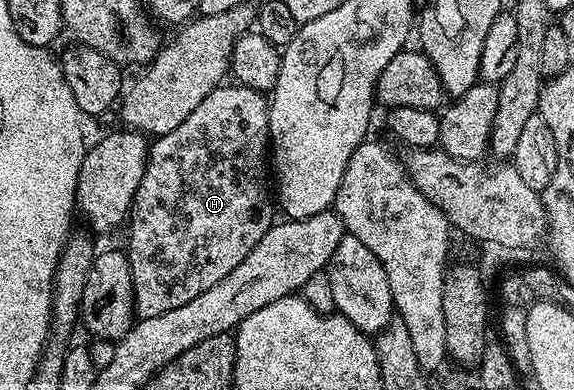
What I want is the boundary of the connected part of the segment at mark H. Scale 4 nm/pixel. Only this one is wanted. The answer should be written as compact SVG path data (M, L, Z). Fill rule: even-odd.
M226 83L213 89L176 131L164 134L149 146L144 179L140 179L140 187L136 187L128 218L130 242L124 245L132 267L134 311L139 318L164 315L164 311L184 307L184 303L192 303L196 295L204 295L208 287L216 287L228 271L244 263L252 247L256 247L275 224L276 205L268 180L269 110L265 92Z

